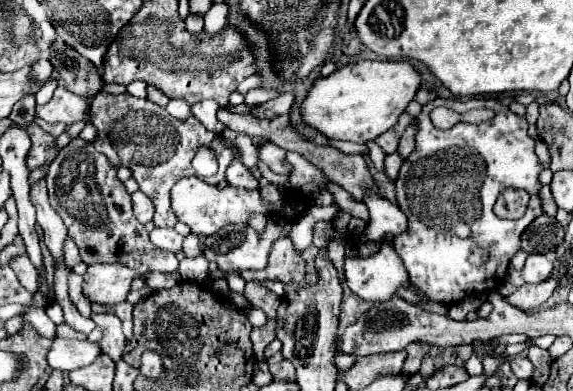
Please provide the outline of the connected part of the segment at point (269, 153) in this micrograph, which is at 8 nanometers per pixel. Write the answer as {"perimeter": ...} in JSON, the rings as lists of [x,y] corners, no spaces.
{"perimeter":[[[265,143],[265,145],[259,145],[259,159],[265,161],[269,165],[269,169],[277,175],[291,175],[291,163],[285,159],[287,151],[273,145],[273,143]]]}

